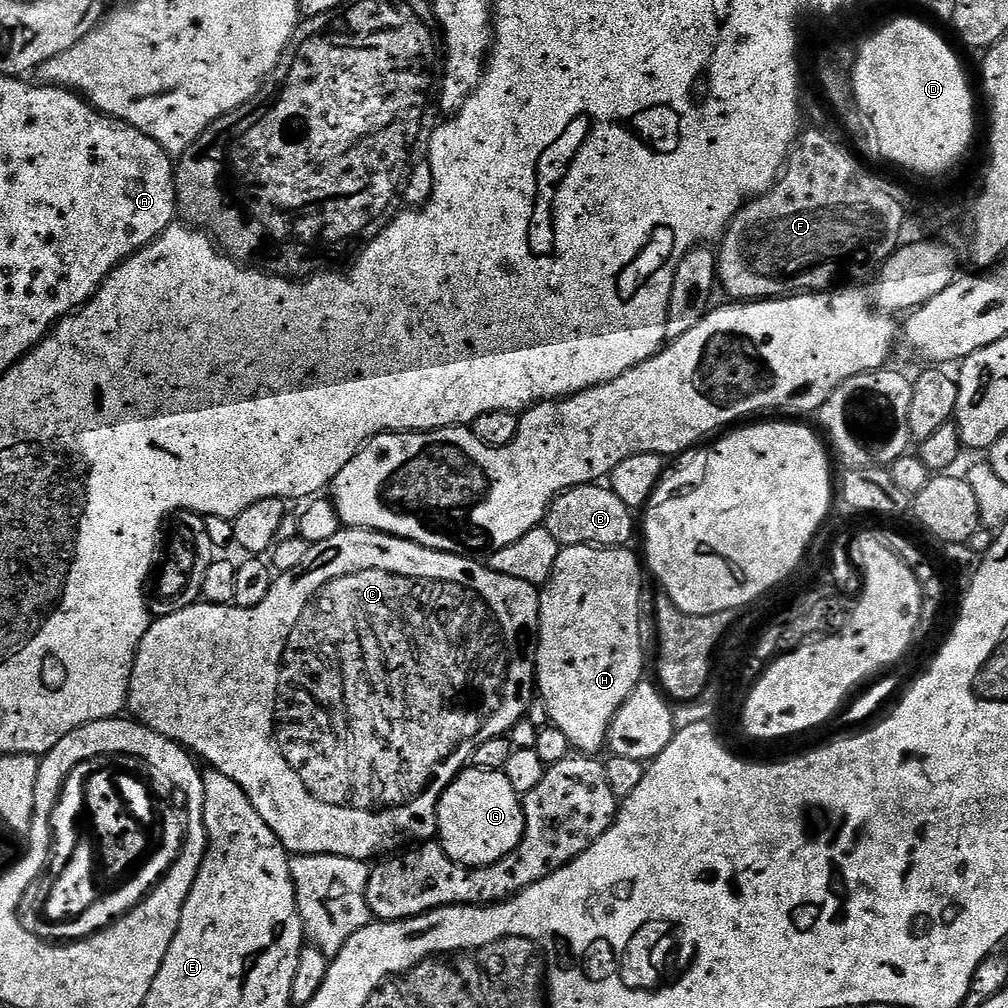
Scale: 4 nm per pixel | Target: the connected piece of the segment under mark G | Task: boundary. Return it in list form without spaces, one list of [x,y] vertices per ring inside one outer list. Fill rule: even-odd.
[[[469,766],[450,782],[436,811],[438,843],[455,864],[484,868],[506,858],[518,846],[524,833],[524,805],[521,793],[510,786],[503,770]]]

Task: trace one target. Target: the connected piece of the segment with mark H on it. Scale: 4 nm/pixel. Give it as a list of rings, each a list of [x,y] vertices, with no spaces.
[[[574,544],[561,547],[558,562],[554,562],[554,574],[550,574],[547,584],[543,585],[540,594],[540,638],[536,642],[536,687],[539,699],[546,702],[548,719],[551,727],[563,732],[571,747],[580,754],[596,754],[608,743],[608,728],[612,725],[614,714],[630,698],[632,691],[645,679],[644,676],[644,636],[640,633],[640,591],[644,588],[644,580],[640,577],[642,560],[632,553],[628,546],[618,548],[598,548],[591,544]]]

